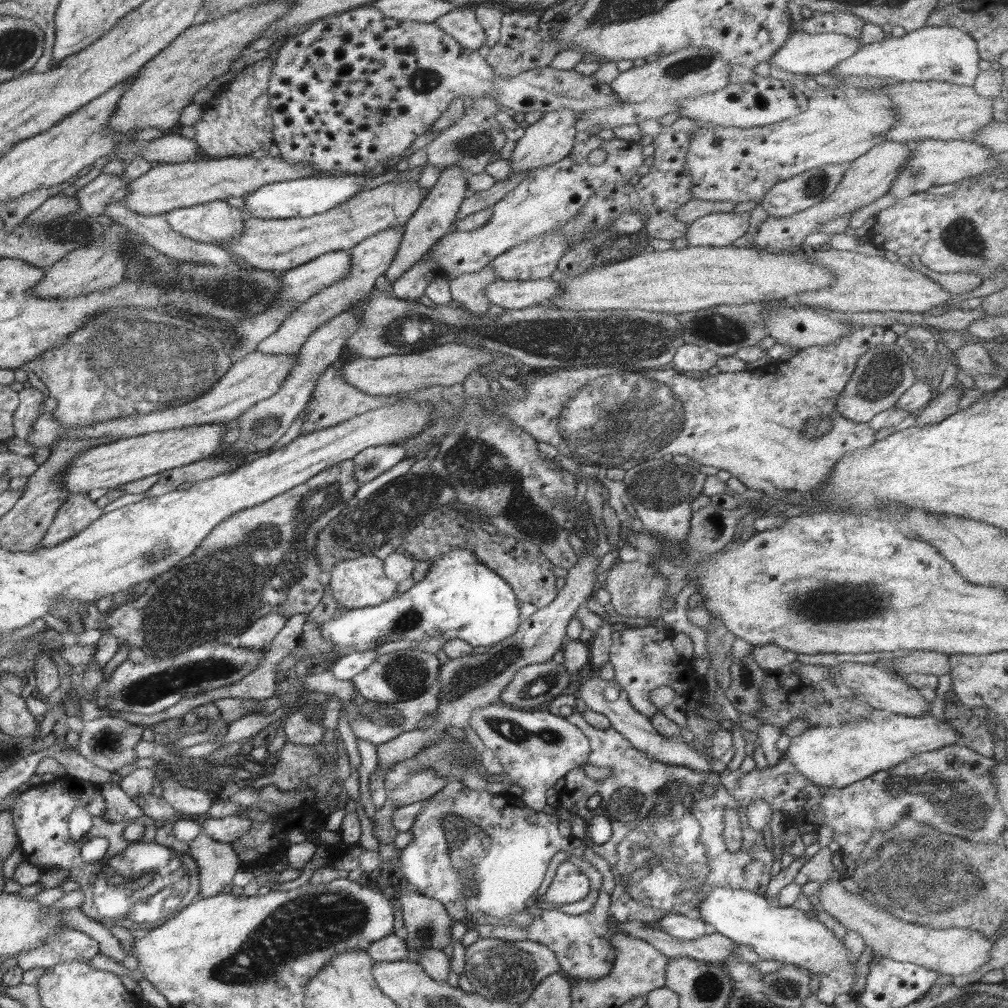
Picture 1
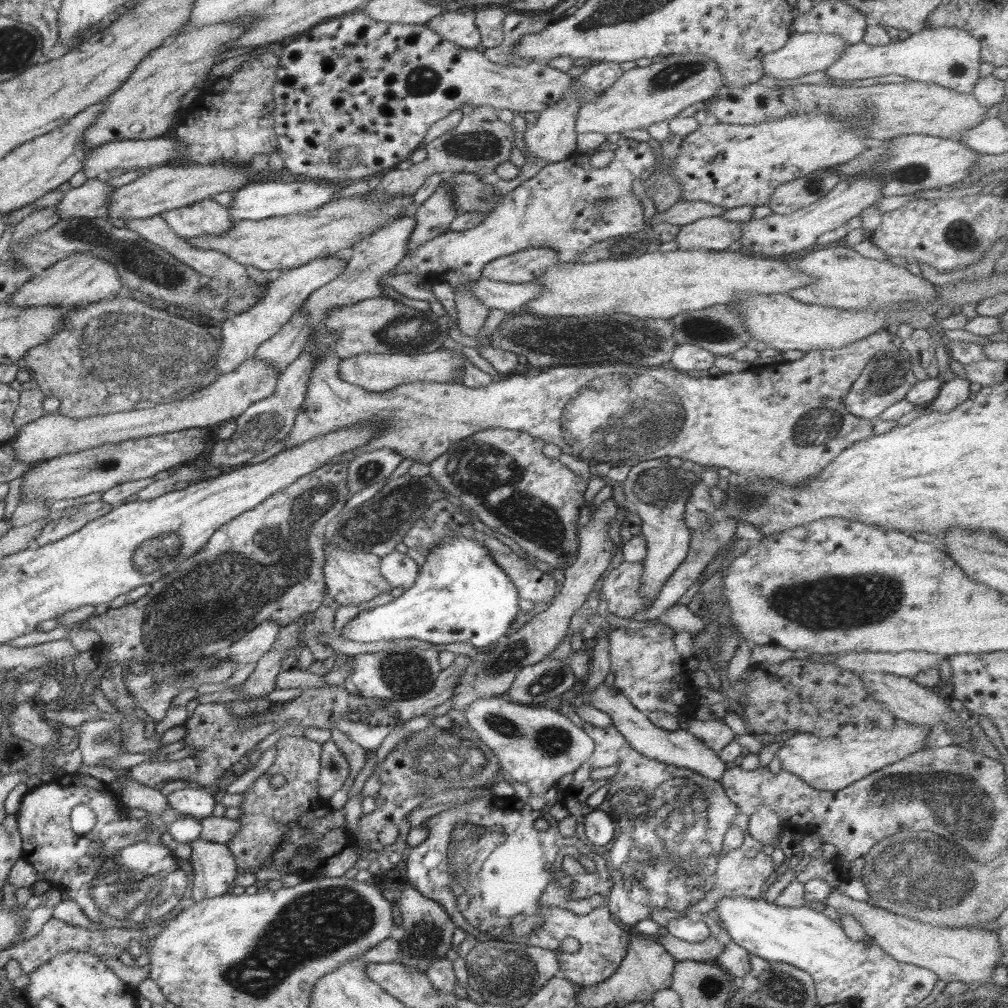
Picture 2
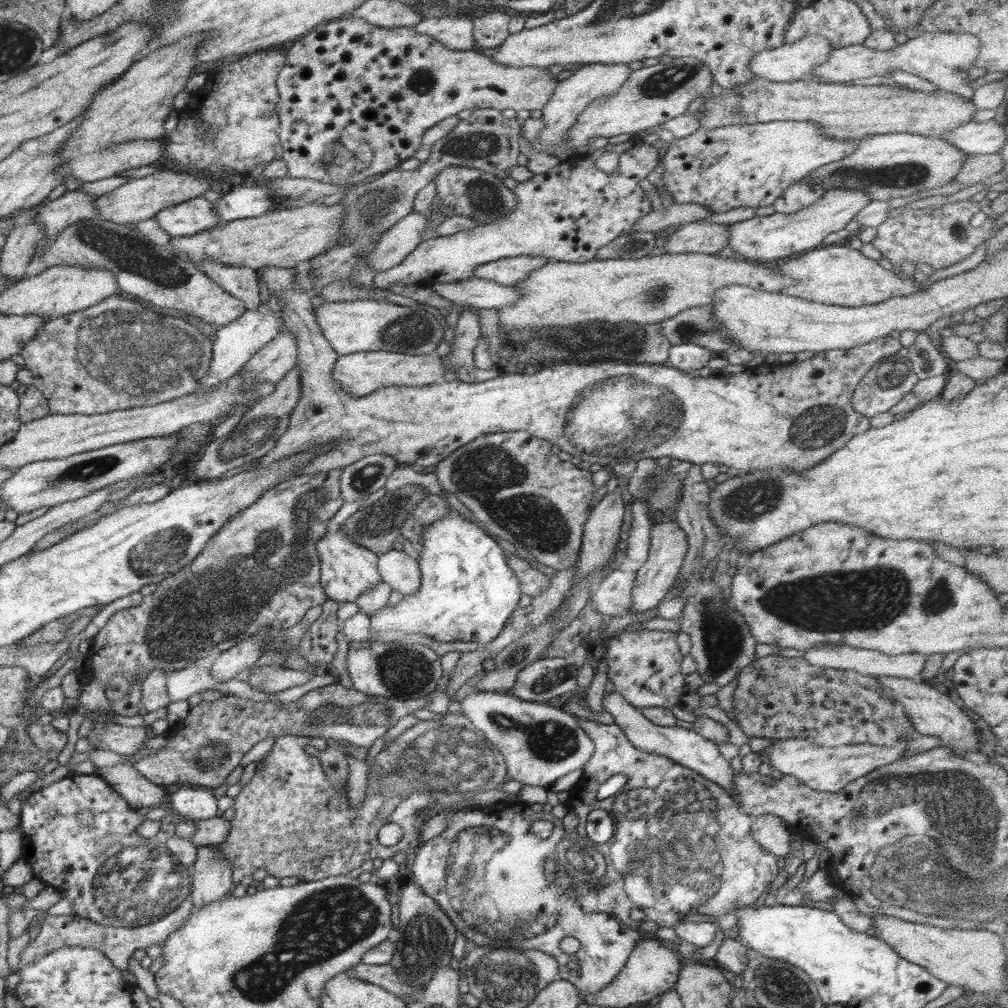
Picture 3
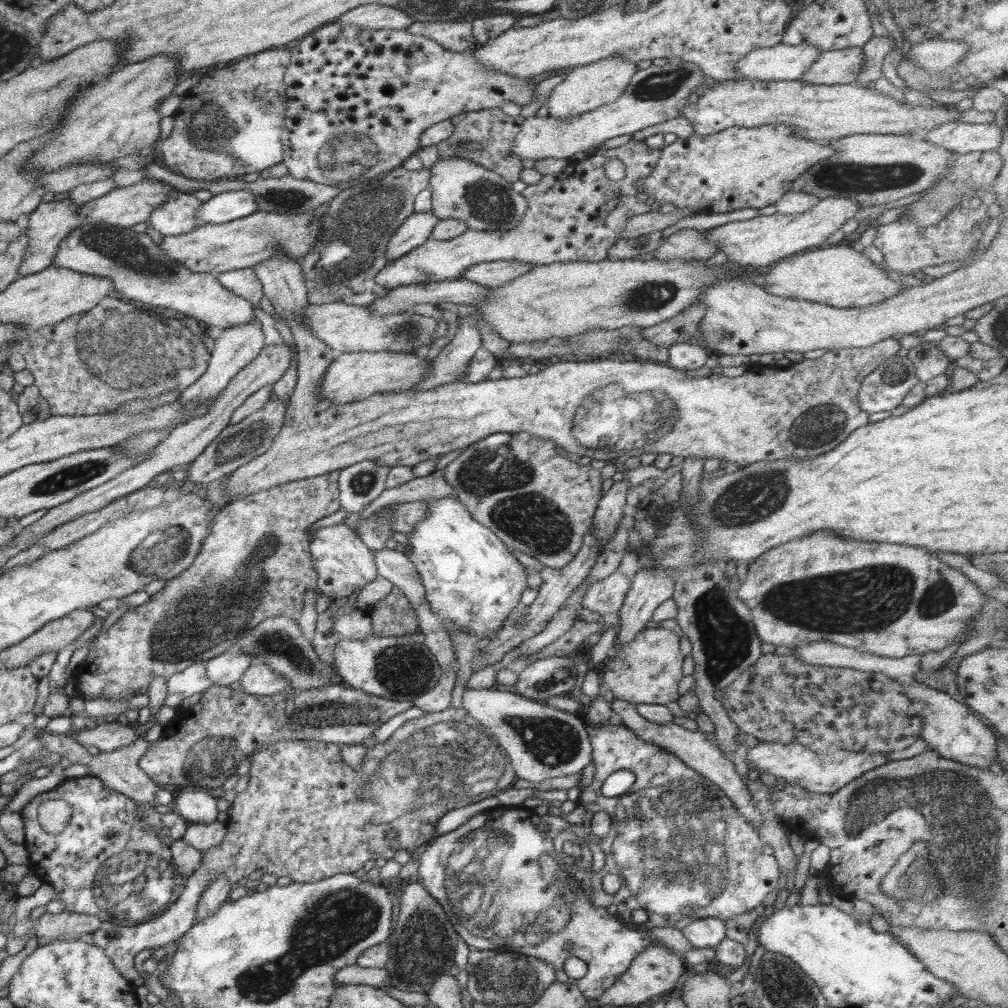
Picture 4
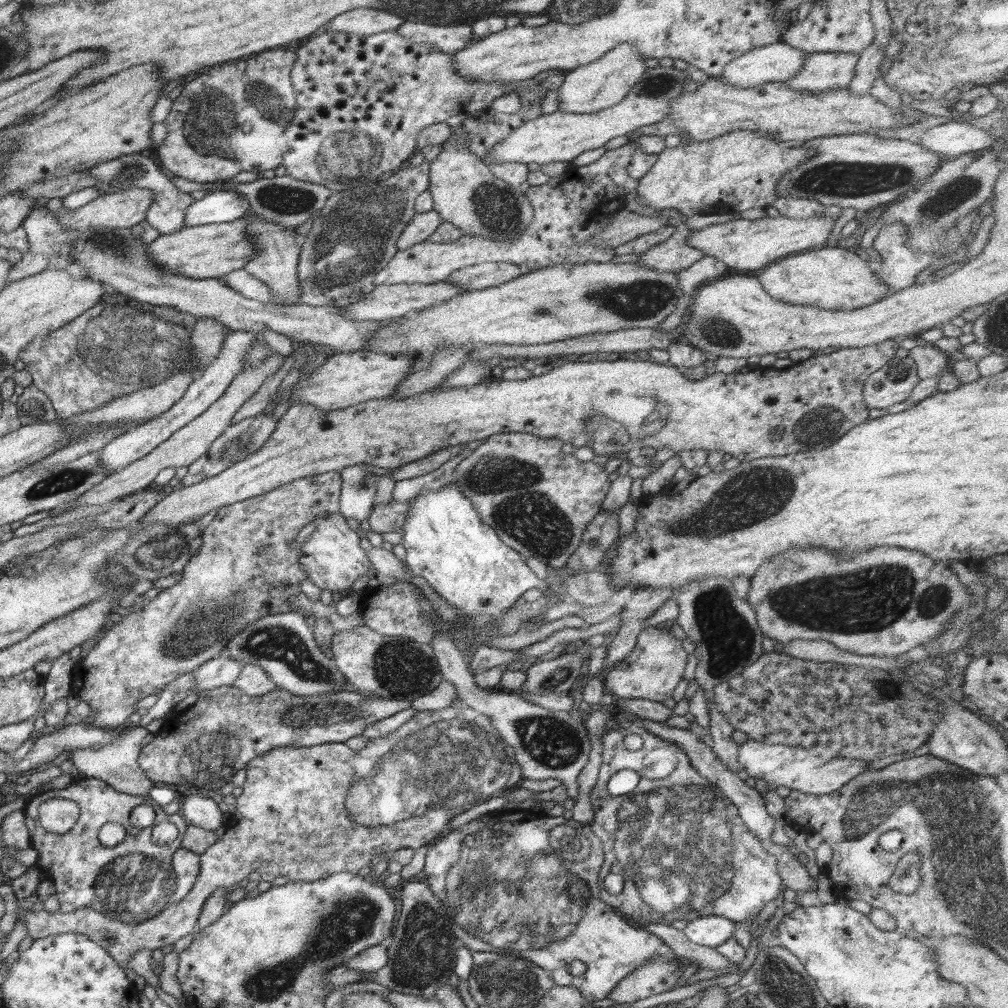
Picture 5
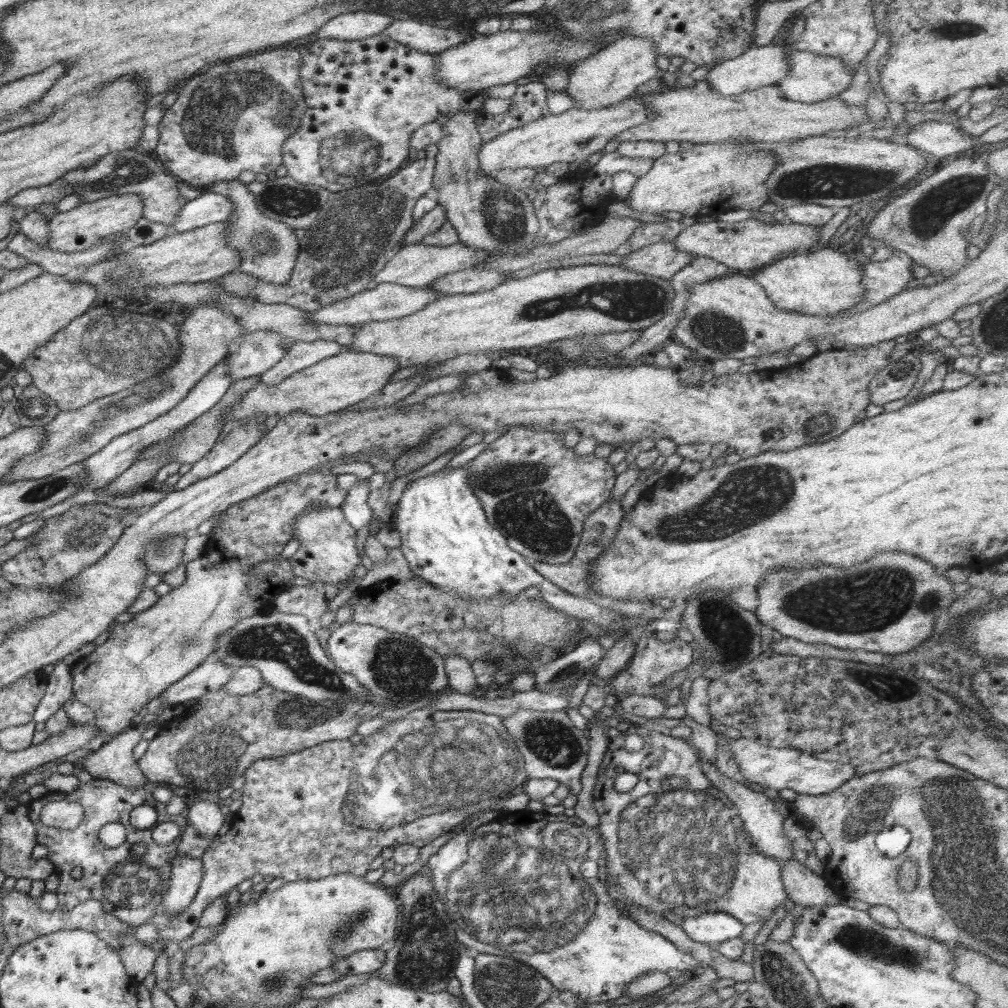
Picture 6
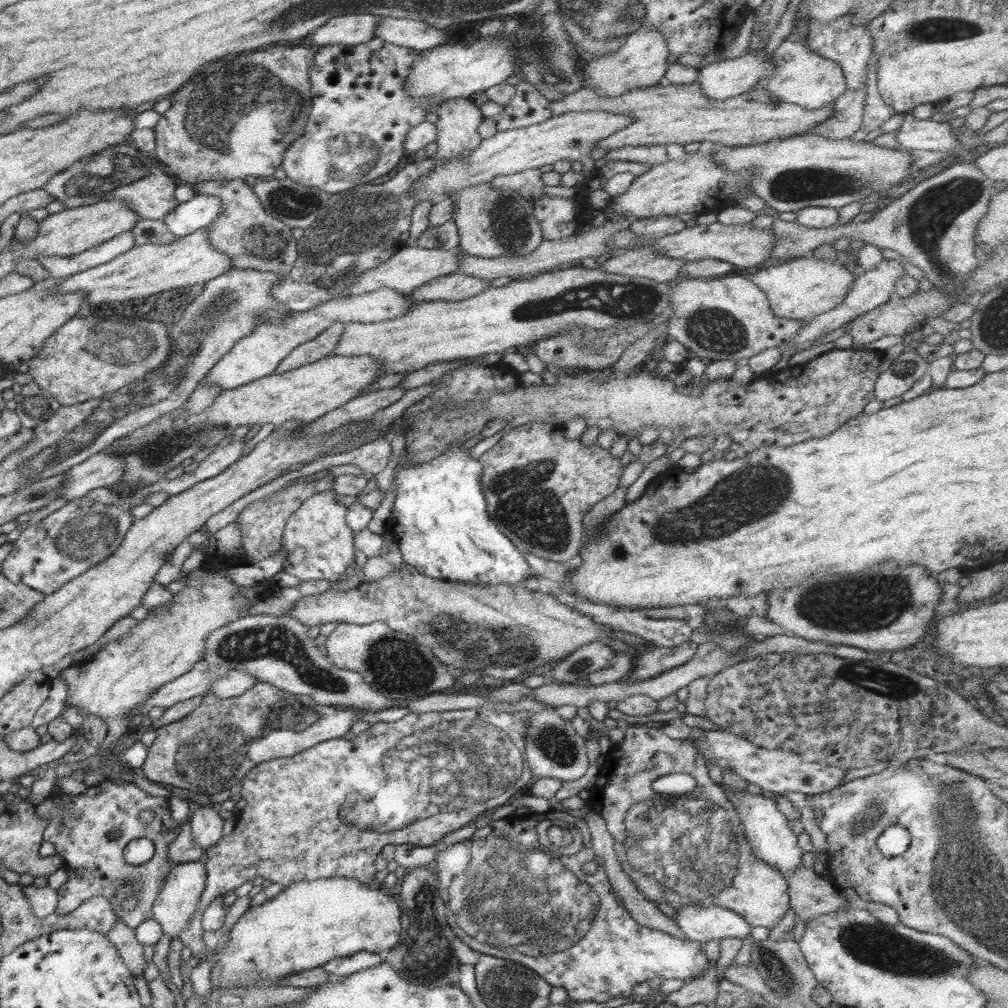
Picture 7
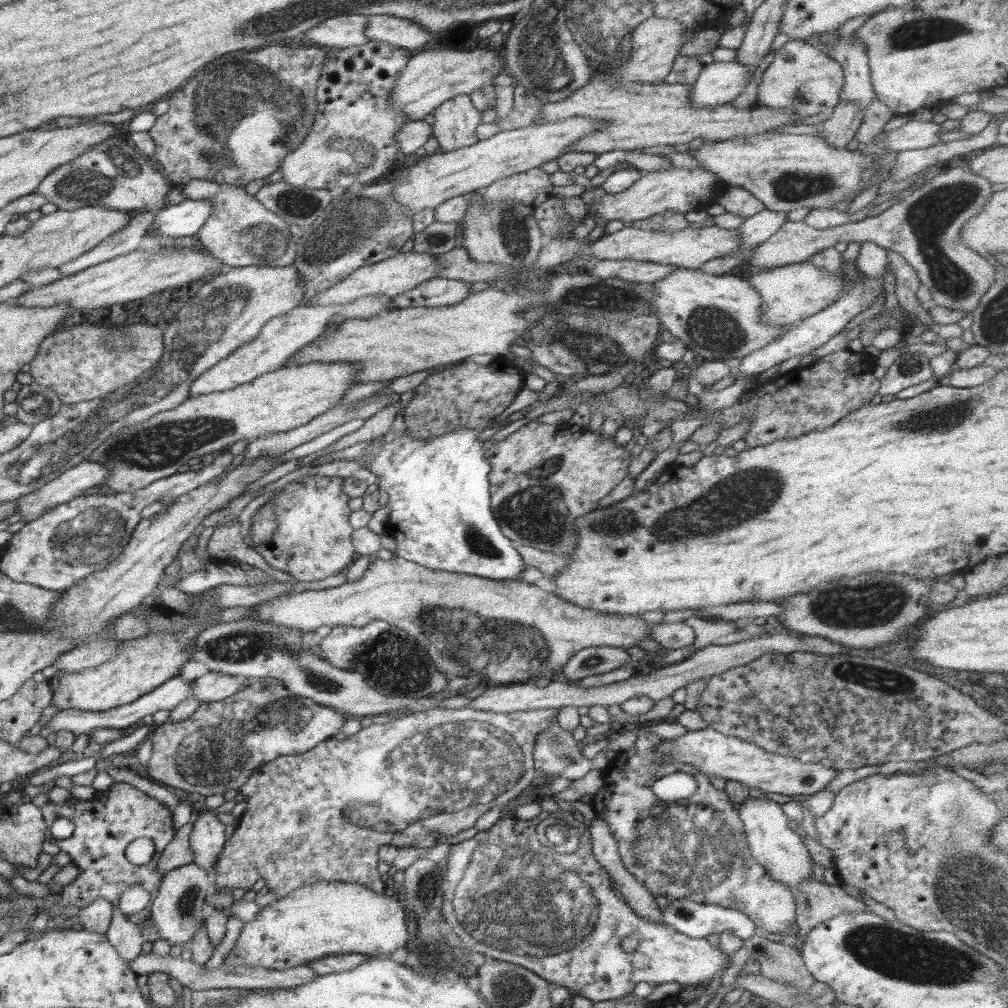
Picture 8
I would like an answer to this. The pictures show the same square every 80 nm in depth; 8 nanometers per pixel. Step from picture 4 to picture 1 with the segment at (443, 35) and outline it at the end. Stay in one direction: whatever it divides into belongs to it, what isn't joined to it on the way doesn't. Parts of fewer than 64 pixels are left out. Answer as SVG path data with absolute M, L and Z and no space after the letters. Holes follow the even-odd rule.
M455 8L433 23L468 50L478 50L486 42L484 29L471 9Z

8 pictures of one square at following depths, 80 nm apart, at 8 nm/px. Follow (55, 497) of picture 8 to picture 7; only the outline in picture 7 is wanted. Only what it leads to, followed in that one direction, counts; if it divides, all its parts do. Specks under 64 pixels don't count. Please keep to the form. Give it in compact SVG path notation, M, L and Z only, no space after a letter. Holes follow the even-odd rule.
M103 449L84 462L72 466L70 471L64 474L65 480L59 498L71 501L84 497L94 488L118 483L122 475L124 475L124 460L118 454Z

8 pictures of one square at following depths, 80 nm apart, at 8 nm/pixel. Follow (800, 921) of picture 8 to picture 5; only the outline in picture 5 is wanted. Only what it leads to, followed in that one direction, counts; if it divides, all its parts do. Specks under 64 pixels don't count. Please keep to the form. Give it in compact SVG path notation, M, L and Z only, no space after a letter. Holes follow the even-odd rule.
M789 851L776 857L778 875L786 889L796 891L800 896L804 893L816 893L818 884L810 877L804 867L804 862L799 861L797 856Z

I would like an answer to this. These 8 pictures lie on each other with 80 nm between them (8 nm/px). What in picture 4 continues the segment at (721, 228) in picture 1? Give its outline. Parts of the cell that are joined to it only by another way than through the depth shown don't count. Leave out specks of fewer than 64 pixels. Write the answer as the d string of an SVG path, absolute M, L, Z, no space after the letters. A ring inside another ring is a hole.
M684 228L661 241L654 259L669 261L684 259L687 261L705 261L717 253L719 248L709 243L705 236L709 230Z

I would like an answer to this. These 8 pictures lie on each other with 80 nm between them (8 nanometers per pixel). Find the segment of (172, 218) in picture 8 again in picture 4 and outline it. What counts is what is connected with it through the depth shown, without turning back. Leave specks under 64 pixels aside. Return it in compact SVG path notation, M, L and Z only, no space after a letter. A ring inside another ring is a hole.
M249 190L227 191L212 197L197 208L199 224L220 224L250 216L258 211L255 194Z

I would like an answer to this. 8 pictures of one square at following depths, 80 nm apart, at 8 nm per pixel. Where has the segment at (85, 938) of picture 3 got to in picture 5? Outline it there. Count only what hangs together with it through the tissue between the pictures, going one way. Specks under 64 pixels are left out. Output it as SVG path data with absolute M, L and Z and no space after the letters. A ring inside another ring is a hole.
M452 705L440 710L418 711L410 720L399 726L396 731L389 733L386 737L370 739L365 748L359 751L350 749L342 742L310 745L309 747L276 747L249 760L245 769L247 777L246 781L241 786L243 792L236 798L236 803L232 807L230 816L227 819L228 826L226 827L225 834L219 842L212 844L212 846L200 855L200 874L198 874L198 880L194 882L192 889L188 891L188 894L186 894L182 900L179 900L177 903L169 902L157 915L136 924L121 921L112 914L104 915L90 907L79 908L78 910L65 913L60 911L48 912L44 909L34 913L31 908L18 907L16 909L18 917L16 924L24 923L28 929L28 935L26 936L30 936L34 940L44 939L53 935L66 934L66 932L80 932L80 934L86 935L88 939L94 941L94 943L98 943L100 947L104 948L106 952L112 956L112 959L123 968L127 979L131 980L137 989L142 990L145 985L145 979L138 976L137 972L127 967L129 963L128 959L130 959L134 953L144 948L150 950L161 949L165 945L176 943L178 940L184 938L184 936L187 936L187 934L190 934L197 926L197 920L205 900L214 891L231 891L253 872L273 874L276 877L287 877L290 881L302 881L304 883L321 880L328 876L339 874L340 872L350 872L354 875L358 875L360 870L368 866L371 860L373 860L374 857L378 857L378 855L392 854L400 848L416 850L421 846L428 846L432 841L437 840L445 833L453 817L492 798L505 797L510 790L519 786L520 782L523 780L519 764L515 761L514 749L503 742L502 737L498 735L490 719L485 714L480 714L469 707L462 706L462 708L460 708Z

